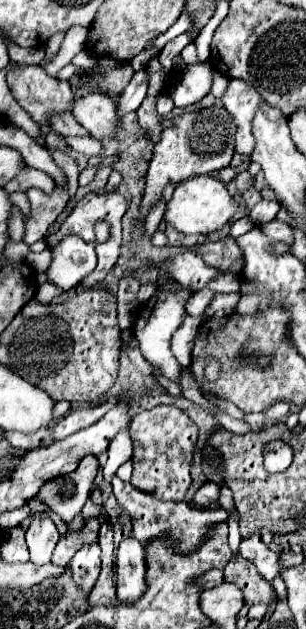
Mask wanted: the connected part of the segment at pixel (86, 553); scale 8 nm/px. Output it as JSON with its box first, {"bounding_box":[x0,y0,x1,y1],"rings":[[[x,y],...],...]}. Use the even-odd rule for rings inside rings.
{"bounding_box":[68,544,100,596],"rings":[[[92,544],[76,552],[76,556],[68,564],[68,570],[74,584],[82,590],[82,594],[88,596],[100,574],[100,546]]]}

